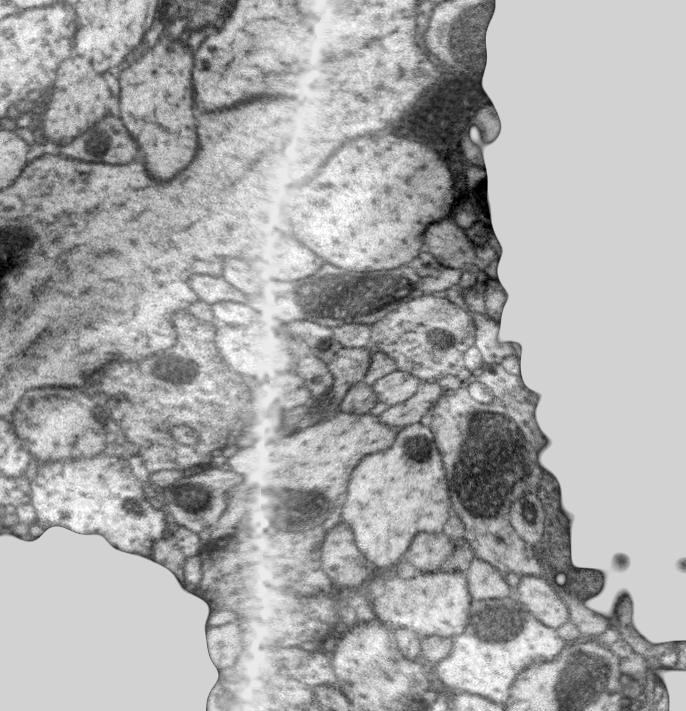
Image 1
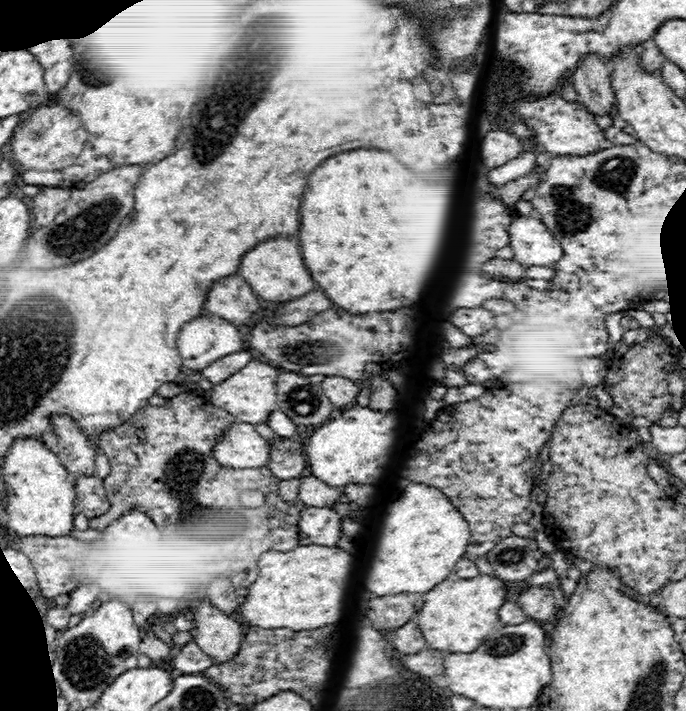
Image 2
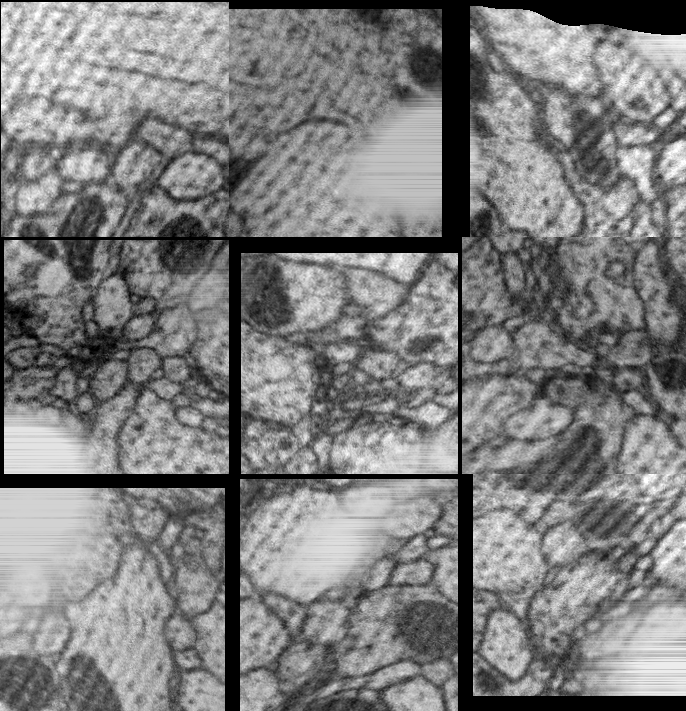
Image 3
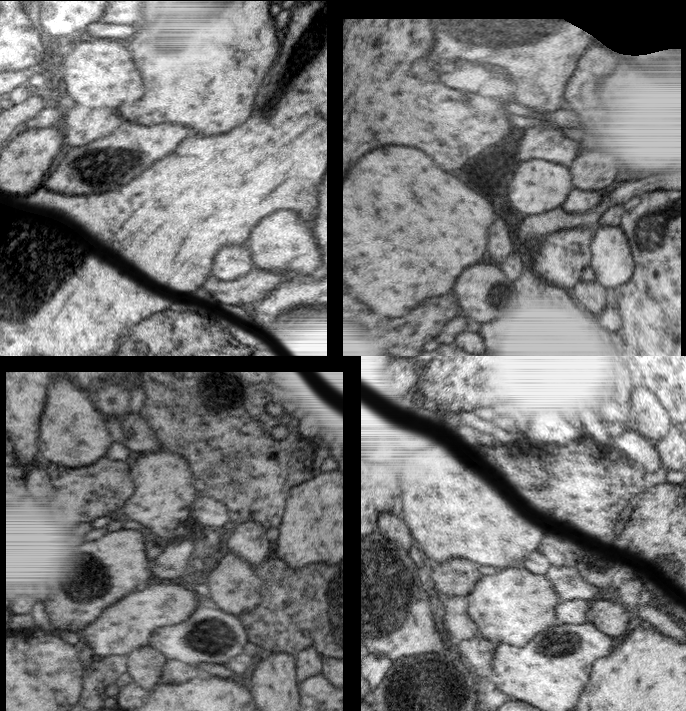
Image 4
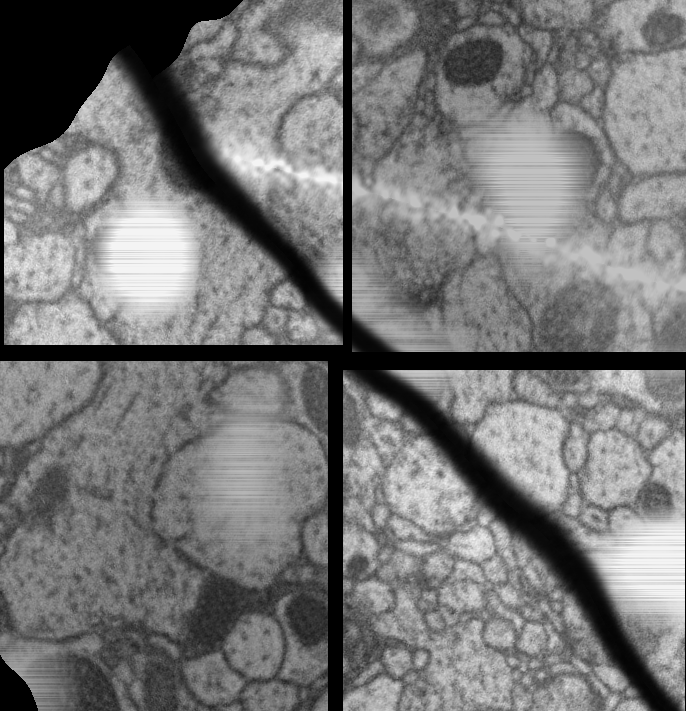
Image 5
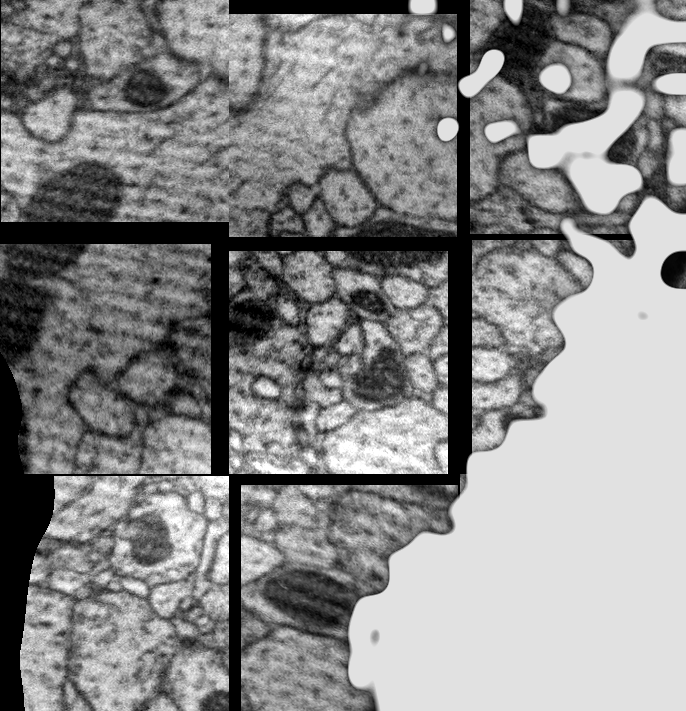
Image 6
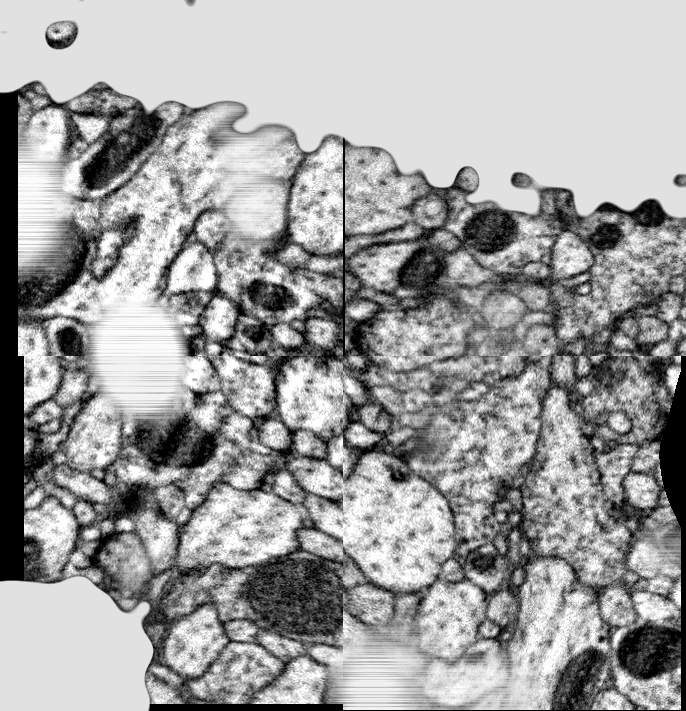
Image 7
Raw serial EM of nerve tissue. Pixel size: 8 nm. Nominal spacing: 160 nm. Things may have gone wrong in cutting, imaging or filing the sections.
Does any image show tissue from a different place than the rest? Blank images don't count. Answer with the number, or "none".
none

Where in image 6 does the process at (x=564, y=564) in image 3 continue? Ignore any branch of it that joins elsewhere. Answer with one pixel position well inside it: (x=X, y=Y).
(x=310, y=547)

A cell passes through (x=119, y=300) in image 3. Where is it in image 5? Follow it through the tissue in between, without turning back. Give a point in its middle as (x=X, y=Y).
(x=369, y=708)

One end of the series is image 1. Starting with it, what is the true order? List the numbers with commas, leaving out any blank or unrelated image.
1, 6, 5, 4, 2, 7, 3

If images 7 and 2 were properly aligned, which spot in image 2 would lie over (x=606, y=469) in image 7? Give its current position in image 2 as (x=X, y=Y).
(x=640, y=450)

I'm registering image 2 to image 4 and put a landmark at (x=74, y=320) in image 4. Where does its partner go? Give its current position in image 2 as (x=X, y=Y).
(x=64, y=428)

